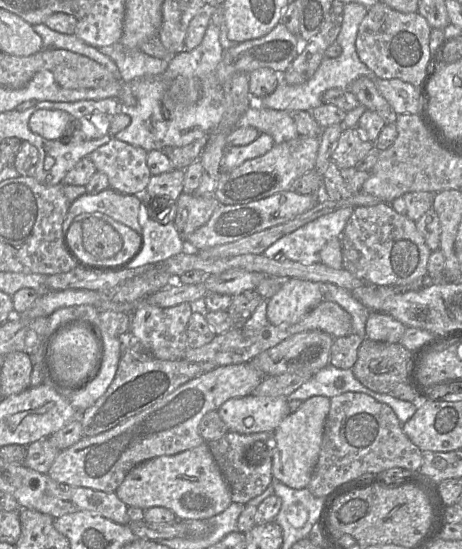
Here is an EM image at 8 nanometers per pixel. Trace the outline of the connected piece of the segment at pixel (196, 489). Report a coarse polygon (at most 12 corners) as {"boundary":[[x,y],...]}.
{"boundary":[[205,441],[140,463],[127,506],[208,519],[232,503]]}

